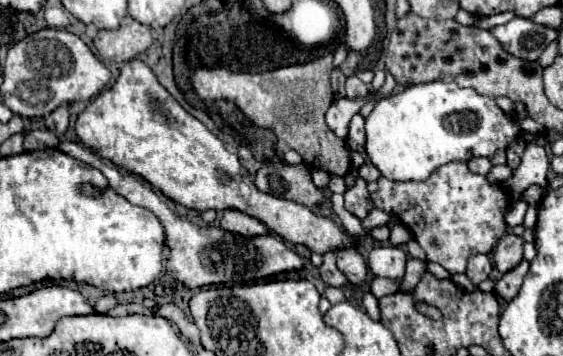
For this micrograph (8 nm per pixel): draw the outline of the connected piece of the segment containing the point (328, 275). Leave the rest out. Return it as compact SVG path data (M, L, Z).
M328 252L323 255L322 266L320 266L320 276L322 276L322 280L324 280L326 285L344 286L344 284L346 284L346 277L344 274L330 268L332 257L336 257L335 252Z

